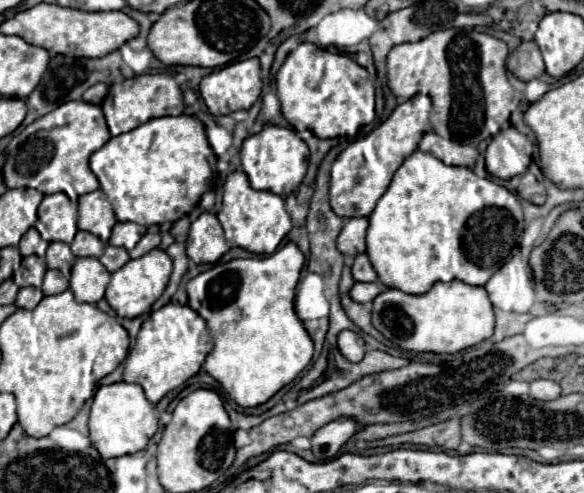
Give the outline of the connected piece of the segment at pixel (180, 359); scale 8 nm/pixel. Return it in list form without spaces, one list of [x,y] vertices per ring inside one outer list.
[[[176,302],[162,306],[160,310],[152,312],[140,328],[136,344],[124,362],[124,382],[140,384],[146,398],[152,404],[158,404],[170,390],[178,388],[200,370],[204,358],[212,350],[212,344],[202,340],[204,334],[206,322],[190,306]]]

